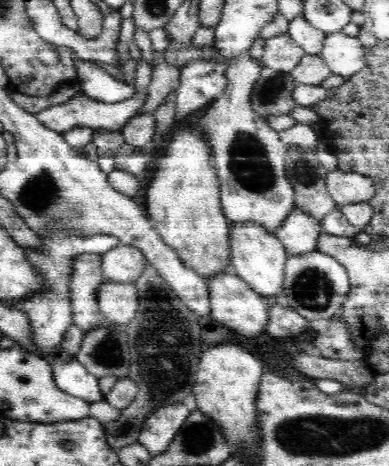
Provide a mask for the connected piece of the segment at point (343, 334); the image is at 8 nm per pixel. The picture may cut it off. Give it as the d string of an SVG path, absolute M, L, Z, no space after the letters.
M340 313L332 315L328 319L326 331L316 333L314 345L324 358L367 361L367 355L364 354L364 350L357 349L353 345L352 337L349 335L350 332Z

